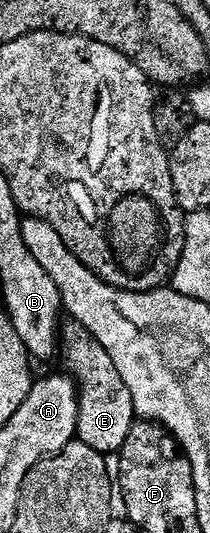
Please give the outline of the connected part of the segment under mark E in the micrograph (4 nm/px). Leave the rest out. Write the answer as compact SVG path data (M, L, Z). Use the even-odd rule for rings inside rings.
M68 321L62 327L58 355L61 360L64 358L63 370L76 380L80 392L76 425L79 442L90 445L90 449L99 451L105 457L111 456L111 451L112 454L119 452L126 437L130 437L130 429L137 422L138 416L130 397L130 389L126 389L126 381L122 381L118 369L114 369L110 353L98 345L98 341L82 324Z

